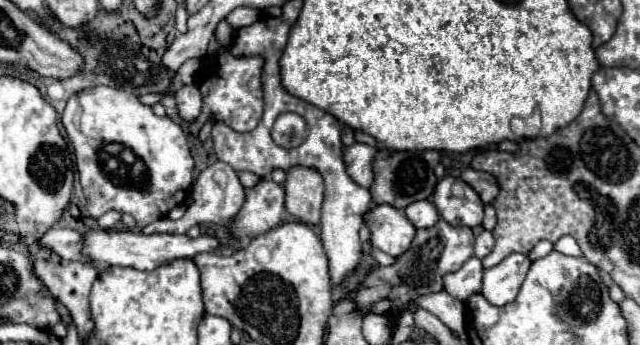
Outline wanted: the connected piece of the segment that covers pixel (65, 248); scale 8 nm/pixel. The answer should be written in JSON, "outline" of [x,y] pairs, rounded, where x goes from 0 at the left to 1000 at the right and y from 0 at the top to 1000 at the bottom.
{"outline":[[[84,658],[81,670],[75,670],[75,681],[69,681],[69,693],[63,693],[63,704],[69,704],[69,716],[81,716],[81,728],[88,728],[97,751],[116,751],[116,757],[128,757],[128,762],[144,762],[156,786],[156,768],[147,762],[138,739],[128,733],[131,687],[128,687],[125,670]]]}

